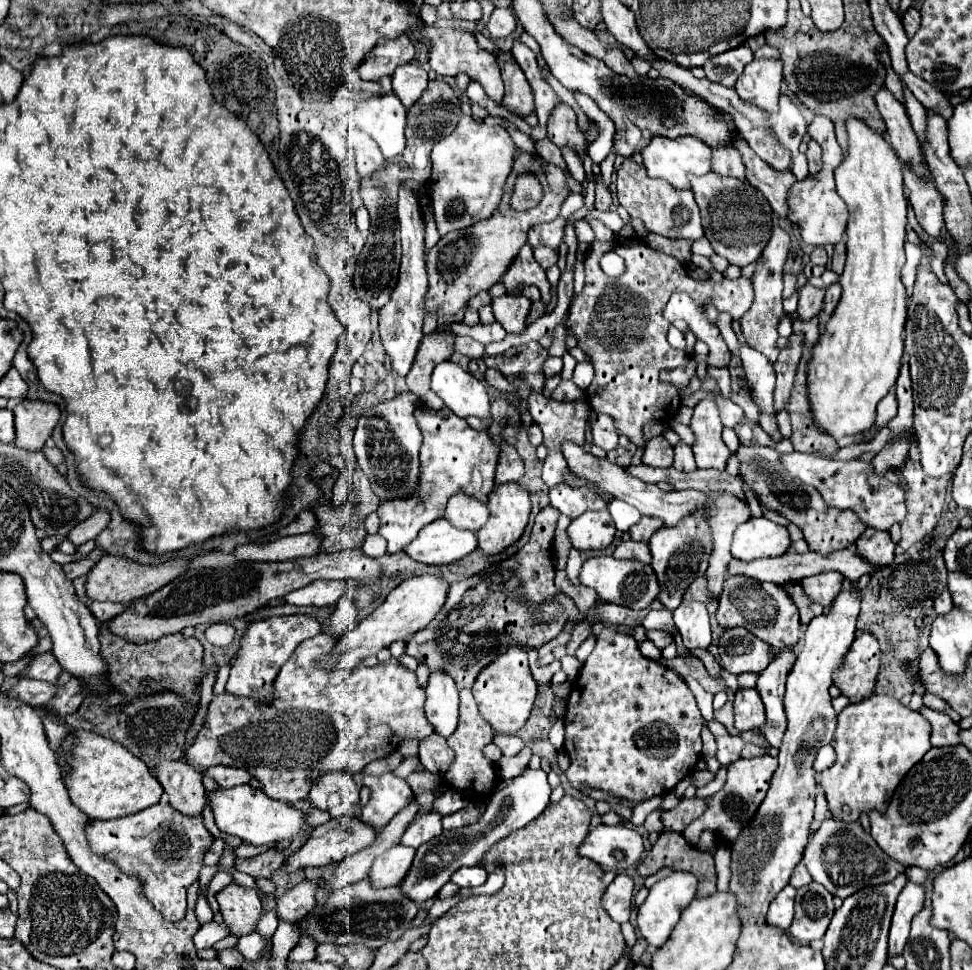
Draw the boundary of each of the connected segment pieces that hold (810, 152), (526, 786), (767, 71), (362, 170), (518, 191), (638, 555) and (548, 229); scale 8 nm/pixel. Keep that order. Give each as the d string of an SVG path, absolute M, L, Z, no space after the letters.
M815 140L809 142L809 148L807 148L805 156L807 156L807 162L809 162L809 172L811 174L819 172L821 170L821 146Z
M527 770L513 780L505 780L505 788L497 790L483 812L483 818L471 826L463 826L463 830L443 830L439 836L431 838L419 846L413 866L405 880L401 882L401 892L417 904L431 900L445 882L451 880L451 874L463 866L479 866L483 862L483 854L495 846L495 842L503 840L507 834L525 828L531 820L535 820L549 804L551 786L547 782L547 772L543 770Z
M763 58L753 60L745 66L743 74L735 84L735 92L743 102L755 104L759 110L779 110L779 88L781 88L783 66L779 60Z
M353 128L349 132L349 144L355 152L355 162L357 162L357 172L361 174L361 178L367 178L369 174L373 174L381 164L383 164L383 154L379 150L379 146L373 142L371 136L363 134L359 128Z
M531 172L519 174L513 186L513 196L511 196L511 206L515 210L529 210L533 208L539 200L543 198L543 186L539 178Z
M623 540L615 552L613 552L615 558L633 558L633 560L639 560L643 564L651 564L651 552L649 552L649 546L643 544L643 542L635 542L635 540Z
M555 218L553 222L545 222L545 224L535 224L529 230L529 244L535 246L551 246L551 248L559 248L563 244L563 236L565 236L565 218Z

